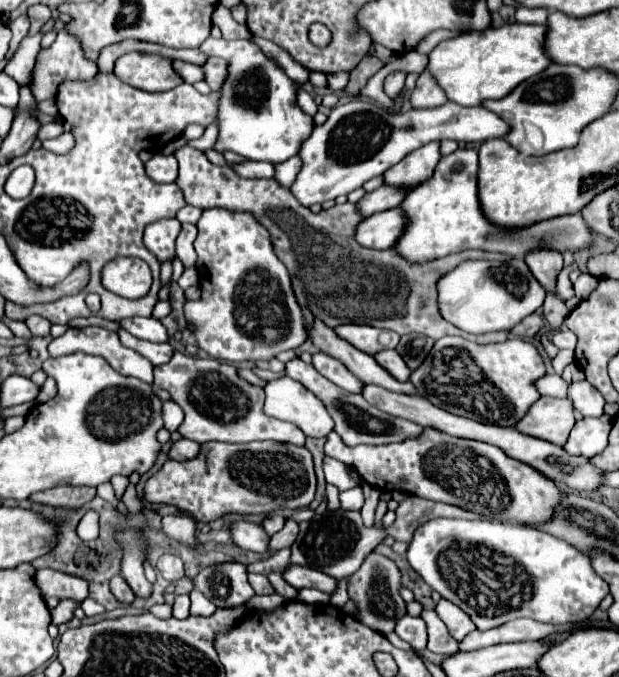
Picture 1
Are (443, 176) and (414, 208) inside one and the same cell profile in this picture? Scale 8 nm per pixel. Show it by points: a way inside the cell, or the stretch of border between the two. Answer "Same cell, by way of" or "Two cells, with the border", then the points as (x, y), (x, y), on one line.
Same cell, by way of (430, 192)

